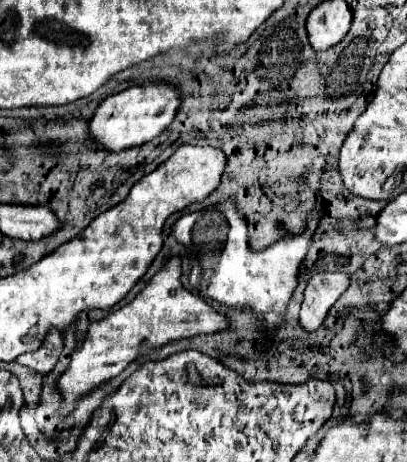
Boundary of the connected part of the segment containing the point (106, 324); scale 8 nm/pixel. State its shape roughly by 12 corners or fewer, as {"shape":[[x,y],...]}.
{"shape":[[163,268],[89,326],[57,382],[75,398],[171,340],[227,328]]}

